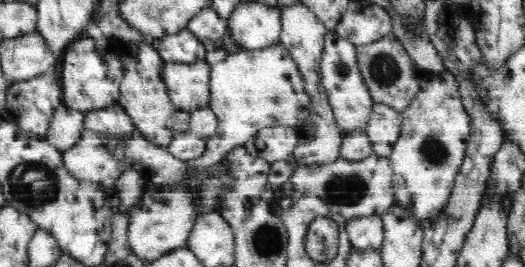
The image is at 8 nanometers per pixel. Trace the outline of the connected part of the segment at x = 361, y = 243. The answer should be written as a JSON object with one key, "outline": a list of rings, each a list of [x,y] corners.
{"outline":[[[377,215],[349,219],[346,232],[355,249],[379,250],[385,238],[383,220]]]}

